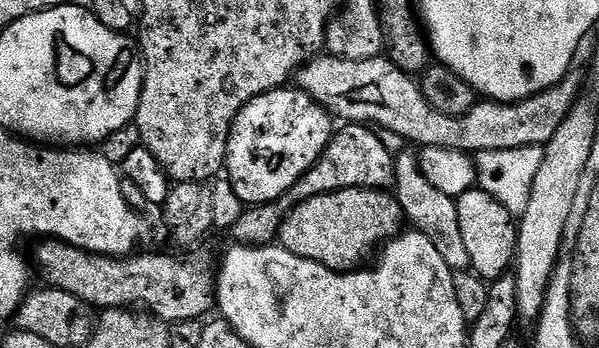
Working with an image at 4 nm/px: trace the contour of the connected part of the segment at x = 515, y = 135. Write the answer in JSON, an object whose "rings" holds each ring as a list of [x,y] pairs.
{"rings":[[[317,55],[296,70],[294,81],[301,91],[314,98],[319,105],[332,114],[333,118],[340,120],[341,117],[341,122],[359,123],[375,127],[377,130],[394,131],[394,135],[403,137],[405,142],[411,144],[413,141],[416,147],[446,147],[469,155],[486,151],[510,151],[511,148],[531,145],[547,145],[550,139],[554,139],[558,127],[562,127],[562,121],[570,115],[570,111],[581,96],[580,77],[576,71],[572,71],[554,87],[533,97],[527,97],[521,101],[480,99],[477,100],[473,109],[466,111],[466,115],[442,115],[438,107],[430,105],[426,95],[420,89],[417,78],[413,74],[403,73],[384,55],[361,61],[331,55]]]}

